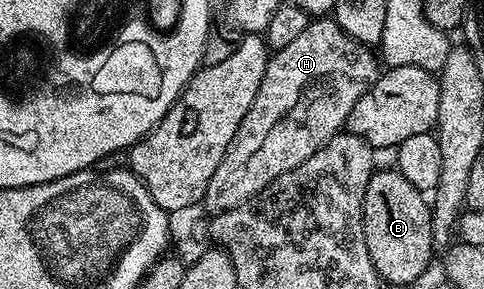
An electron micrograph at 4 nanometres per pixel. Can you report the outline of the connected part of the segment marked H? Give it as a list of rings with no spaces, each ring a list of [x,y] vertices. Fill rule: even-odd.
[[[310,20],[309,26],[292,43],[287,43],[287,47],[270,56],[255,103],[251,103],[247,115],[243,115],[243,123],[239,123],[239,131],[235,131],[235,139],[223,155],[223,163],[215,167],[215,175],[211,175],[211,183],[207,183],[203,209],[209,215],[231,211],[231,207],[239,207],[239,203],[251,199],[279,175],[291,171],[294,165],[315,155],[315,151],[326,145],[338,133],[339,127],[344,126],[351,115],[351,107],[355,107],[355,103],[359,103],[361,96],[377,81],[377,61],[379,65],[378,54],[370,46],[344,33],[336,21]]]

